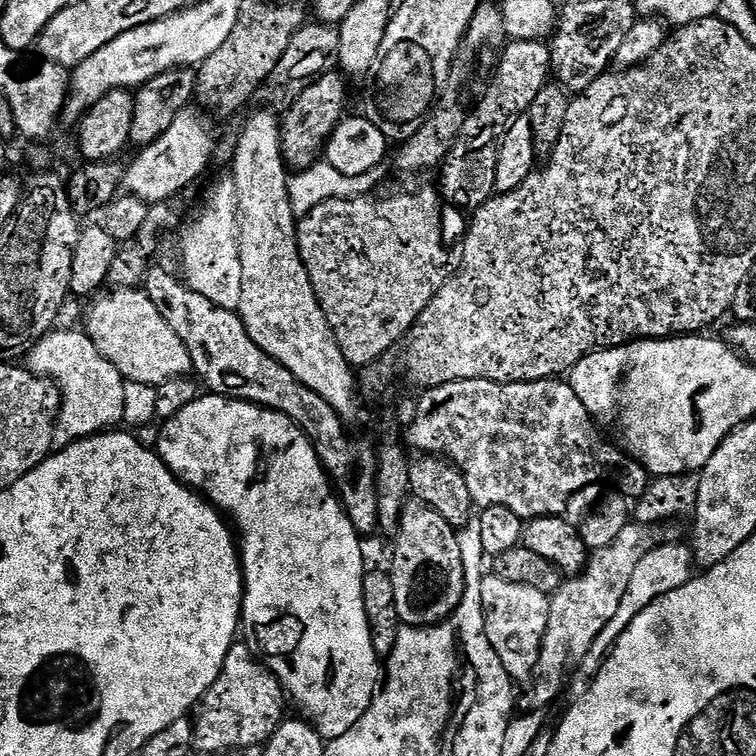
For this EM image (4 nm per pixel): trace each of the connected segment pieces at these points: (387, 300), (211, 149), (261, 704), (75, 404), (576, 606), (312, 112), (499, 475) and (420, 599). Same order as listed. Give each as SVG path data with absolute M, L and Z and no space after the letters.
M432 188L396 192L393 196L365 194L348 200L327 200L303 213L296 225L300 257L334 338L353 366L372 366L400 339L411 333L416 320L433 296L456 273L459 255L444 245L444 220L440 217L442 196Z
M187 107L181 111L166 130L150 145L145 145L132 162L125 167L121 189L146 201L150 206L171 201L182 190L192 185L208 168L215 152L218 136L213 124Z
M237 642L233 644L232 649L228 651L228 661L222 666L222 670L218 674L218 678L214 682L214 686L210 686L210 690L206 690L206 694L199 702L198 707L194 712L194 725L195 725L195 751L198 752L224 752L224 754L231 754L236 748L254 748L263 745L269 736L273 736L277 728L280 727L282 721L285 719L284 713L284 700L286 704L286 693L283 685L280 684L279 678L273 674L268 667L258 659L257 653L253 651L247 643Z
M87 331L49 332L28 349L26 367L35 376L55 380L60 387L60 415L56 417L54 437L57 449L62 449L75 440L85 440L87 436L115 429L124 420L126 381L99 353Z
M629 522L622 534L610 542L610 546L595 549L579 576L565 579L560 589L551 593L548 605L550 618L546 626L546 634L542 638L542 650L538 658L538 666L534 670L528 693L519 697L518 704L525 713L536 714L539 708L552 704L565 691L570 677L576 669L587 661L588 652L594 646L598 634L606 630L610 618L618 611L618 602L622 602L622 594L626 586L630 586L630 574L634 574L634 566L642 562L642 558L650 550L654 550L665 541L677 539L672 528L653 524Z
M329 70L320 79L313 80L311 86L300 95L298 102L294 102L292 107L283 113L284 162L289 169L310 168L321 159L325 144L337 124L346 116L344 107L348 104L347 82L349 83L339 71Z
M563 379L525 380L522 384L459 380L427 389L418 401L418 418L406 428L407 447L417 448L420 454L435 454L451 460L466 478L477 509L506 506L527 522L539 516L564 516L574 494L601 481L616 480L615 487L628 498L639 498L648 489L648 469L605 439L586 406L582 406L582 398Z
M415 498L409 499L400 515L400 526L394 533L396 553L392 556L390 575L394 582L394 602L398 610L401 625L409 628L430 628L433 624L441 624L451 616L462 602L462 594L466 591L464 580L464 552L460 549L457 529L442 518L433 508Z

